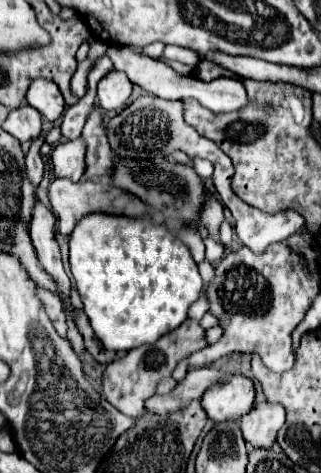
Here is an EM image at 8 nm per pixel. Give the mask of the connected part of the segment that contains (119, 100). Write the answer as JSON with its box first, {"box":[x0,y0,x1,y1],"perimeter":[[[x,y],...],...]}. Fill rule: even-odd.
{"box":[98,71,132,109],"perimeter":[[[110,71],[98,81],[98,101],[102,109],[122,109],[132,95],[132,83],[120,71]]]}

